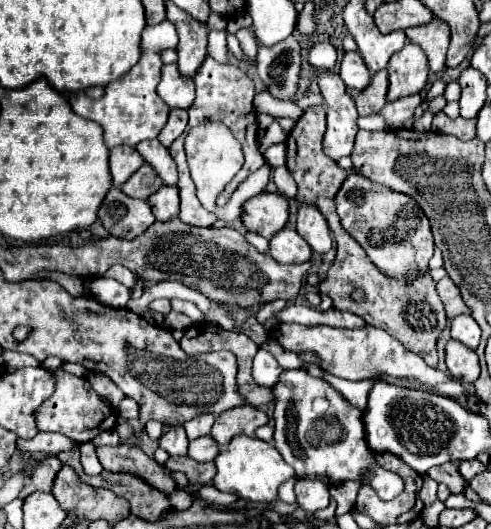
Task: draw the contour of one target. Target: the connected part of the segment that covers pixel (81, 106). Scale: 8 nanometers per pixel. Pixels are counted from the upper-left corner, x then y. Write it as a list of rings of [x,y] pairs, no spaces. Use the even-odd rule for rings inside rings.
[[[168,19],[158,25],[148,25],[142,31],[142,59],[132,67],[132,71],[126,73],[126,77],[106,85],[106,93],[102,99],[90,99],[84,93],[74,93],[70,97],[70,105],[78,115],[102,125],[108,149],[116,145],[136,147],[136,143],[144,139],[154,139],[166,125],[170,109],[156,95],[156,85],[160,81],[160,67],[162,67],[158,53],[162,49],[170,49],[176,45],[178,45],[178,35]]]

